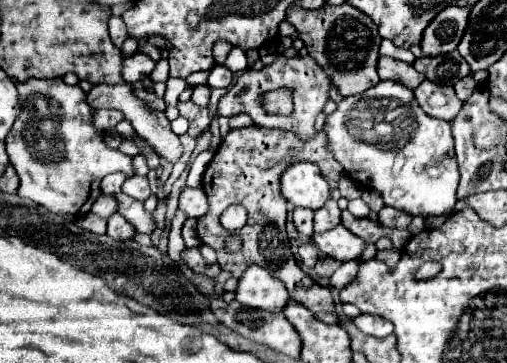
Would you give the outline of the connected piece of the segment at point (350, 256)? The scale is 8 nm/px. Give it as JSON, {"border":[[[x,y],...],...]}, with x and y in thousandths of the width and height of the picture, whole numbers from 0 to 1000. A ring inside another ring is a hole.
{"border":[[[665,620],[661,631],[653,631],[653,642],[621,642],[617,669],[637,697],[645,697],[645,708],[657,708],[673,725],[696,719],[700,708],[708,713],[720,686],[720,664],[696,647],[692,636],[684,636],[677,620]]]}

